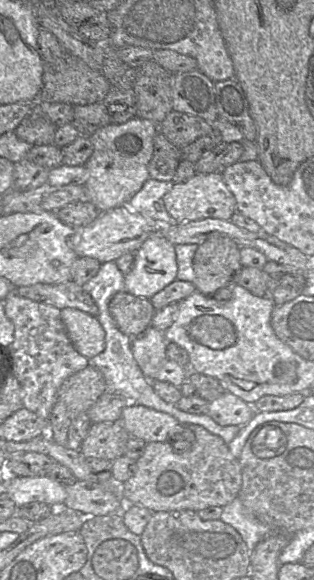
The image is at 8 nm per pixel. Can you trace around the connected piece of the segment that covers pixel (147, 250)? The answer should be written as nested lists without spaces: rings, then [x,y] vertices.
[[[152,233],[134,253],[131,271],[124,276],[125,291],[150,299],[176,280],[175,247],[161,233]]]

